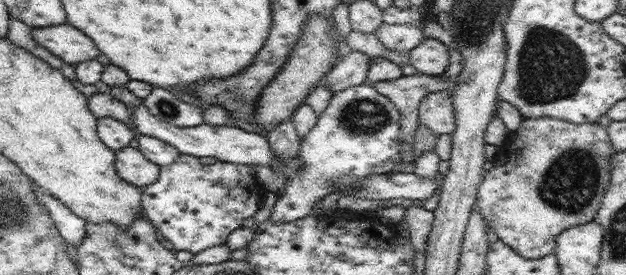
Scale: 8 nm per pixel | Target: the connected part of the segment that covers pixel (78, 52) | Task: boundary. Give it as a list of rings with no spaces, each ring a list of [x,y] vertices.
[[[68,22],[34,28],[32,37],[67,64],[95,60],[102,54],[91,38]]]

